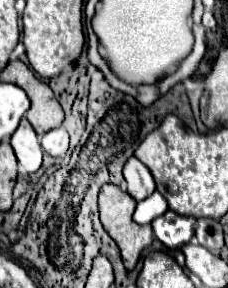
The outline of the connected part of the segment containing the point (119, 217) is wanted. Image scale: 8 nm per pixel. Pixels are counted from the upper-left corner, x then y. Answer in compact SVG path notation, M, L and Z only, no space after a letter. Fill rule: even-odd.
M103 185L99 191L99 213L105 231L117 243L125 267L131 271L145 247L153 241L153 229L133 221L135 199L117 185Z

